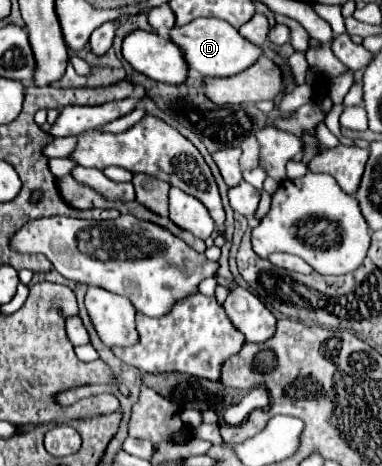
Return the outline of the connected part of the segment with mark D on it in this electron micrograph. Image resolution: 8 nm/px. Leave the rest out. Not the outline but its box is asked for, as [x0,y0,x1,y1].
[168,19,262,77]

